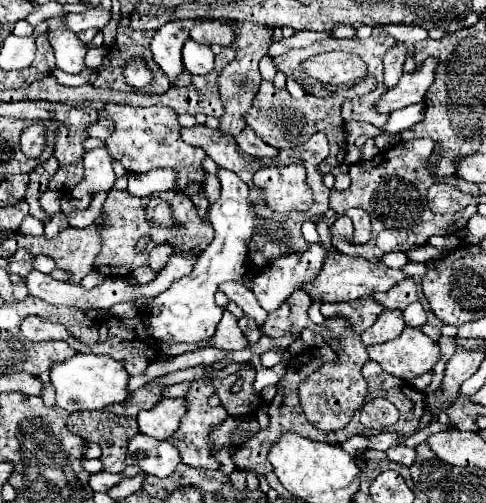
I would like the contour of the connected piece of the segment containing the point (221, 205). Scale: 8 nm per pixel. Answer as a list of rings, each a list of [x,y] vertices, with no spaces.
[[[218,167],[216,175],[222,185],[220,199],[210,207],[210,223],[216,237],[198,257],[194,271],[172,283],[164,293],[160,293],[154,299],[150,311],[148,325],[152,329],[152,337],[168,345],[200,343],[210,339],[222,317],[222,307],[214,303],[214,293],[218,291],[218,285],[226,281],[240,281],[246,273],[246,253],[250,237],[254,233],[254,209],[248,203],[248,187],[236,173],[228,169]]]

